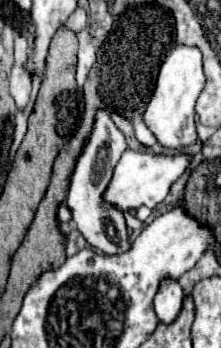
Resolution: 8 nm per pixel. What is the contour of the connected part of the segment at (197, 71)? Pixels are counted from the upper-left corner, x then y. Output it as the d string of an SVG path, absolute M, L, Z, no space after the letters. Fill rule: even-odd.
M177 45L167 59L163 61L157 77L155 91L151 95L151 101L147 105L147 111L143 115L147 127L155 133L157 141L165 149L181 149L189 147L197 139L197 129L195 129L195 101L199 93L205 87L205 75L203 75L203 55L199 47L187 47L187 45Z

